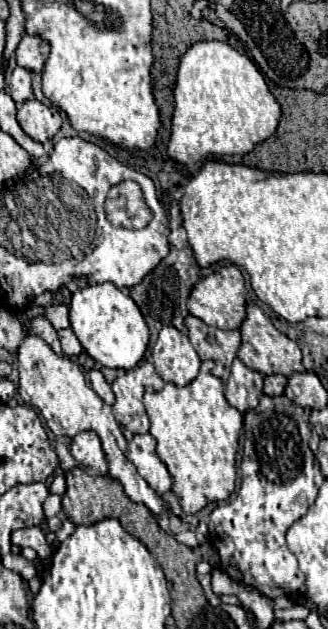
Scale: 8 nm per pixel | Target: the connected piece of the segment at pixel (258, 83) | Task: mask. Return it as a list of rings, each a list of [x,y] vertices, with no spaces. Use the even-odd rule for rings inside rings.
[[[199,41],[187,49],[179,61],[177,83],[173,89],[175,111],[171,123],[171,137],[167,155],[179,163],[195,163],[209,155],[235,155],[249,153],[255,145],[271,137],[281,119],[281,107],[267,89],[267,83],[255,63],[221,41]]]

